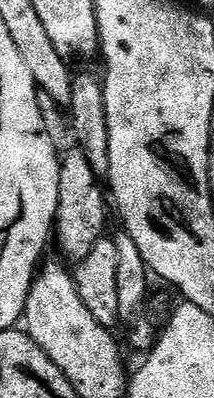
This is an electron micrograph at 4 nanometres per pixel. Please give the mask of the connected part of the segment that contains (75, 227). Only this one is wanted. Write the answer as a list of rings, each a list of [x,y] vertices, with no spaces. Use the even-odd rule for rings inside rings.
[[[71,149],[72,151],[63,152],[60,159],[60,172],[58,173],[58,209],[56,210],[56,222],[54,224],[54,243],[60,246],[60,251],[65,255],[65,260],[79,261],[86,257],[86,253],[90,253],[90,249],[94,249],[94,245],[99,239],[105,238],[106,231],[104,226],[108,223],[108,207],[110,211],[110,203],[106,198],[106,191],[100,188],[98,176],[90,169],[90,163],[86,161],[86,153],[79,149]]]

